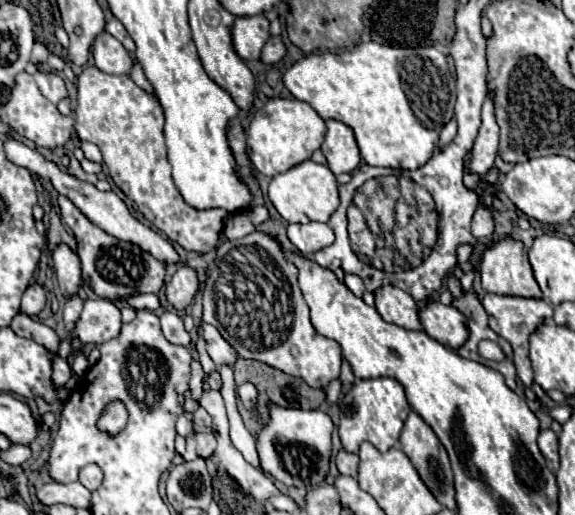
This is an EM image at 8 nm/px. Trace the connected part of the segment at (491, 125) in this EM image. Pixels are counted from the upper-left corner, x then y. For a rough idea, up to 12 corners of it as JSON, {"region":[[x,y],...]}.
{"region":[[494,93],[482,105],[482,127],[470,171],[484,175],[498,155]]}

